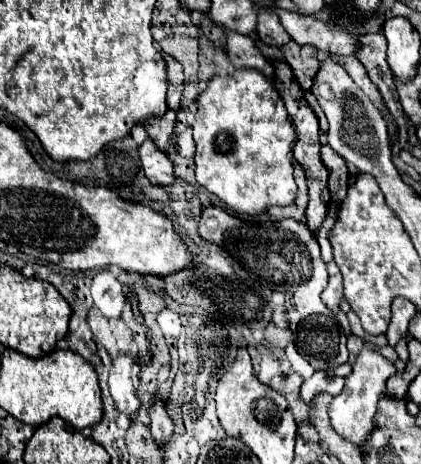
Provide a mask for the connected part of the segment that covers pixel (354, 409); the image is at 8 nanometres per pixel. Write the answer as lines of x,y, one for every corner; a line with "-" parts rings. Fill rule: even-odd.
363,349
357,355
357,361
353,365
351,375
345,377
345,387
343,391
333,399
331,407
329,407
329,417
331,417
331,425
335,427
335,431
345,437
351,443
357,443
359,447
365,445
371,429
373,429
373,415
375,415
375,407
377,407
377,399
379,395
385,391
385,383
387,379
395,373
395,363
391,363
387,357
383,357
377,351
371,349

